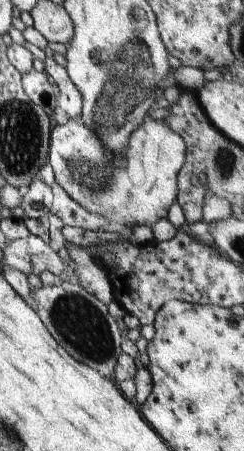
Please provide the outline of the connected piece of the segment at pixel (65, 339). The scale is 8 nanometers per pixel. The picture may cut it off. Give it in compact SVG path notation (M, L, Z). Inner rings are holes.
M75 280L63 281L62 284L54 284L51 287L42 285L30 292L30 298L35 300L35 310L57 344L76 361L96 370L102 377L111 379L115 365L123 354L123 331L107 311L107 305Z

